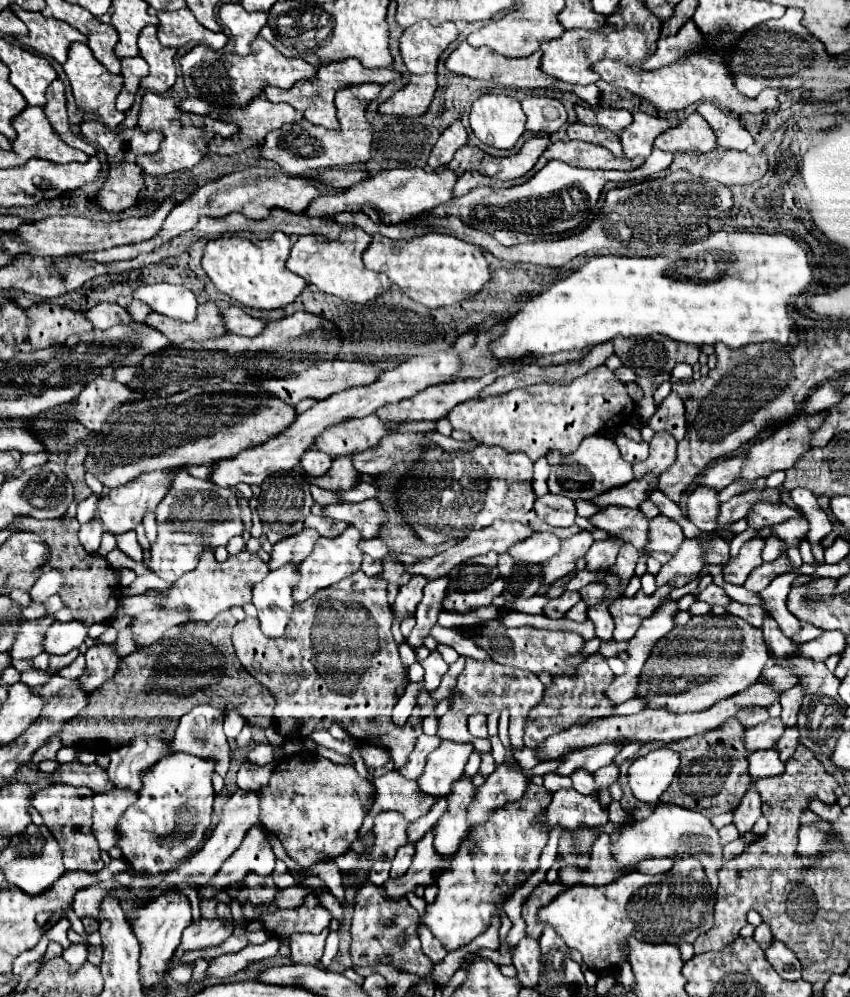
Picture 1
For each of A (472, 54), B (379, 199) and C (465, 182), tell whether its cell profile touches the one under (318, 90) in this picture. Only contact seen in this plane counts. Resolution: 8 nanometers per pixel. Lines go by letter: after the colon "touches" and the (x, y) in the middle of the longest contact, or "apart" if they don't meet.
A: apart
B: apart
C: apart

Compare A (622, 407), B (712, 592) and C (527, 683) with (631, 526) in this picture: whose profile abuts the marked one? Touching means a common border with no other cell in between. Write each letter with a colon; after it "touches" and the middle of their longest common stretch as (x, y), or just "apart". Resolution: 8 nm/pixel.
A: apart
B: apart
C: apart

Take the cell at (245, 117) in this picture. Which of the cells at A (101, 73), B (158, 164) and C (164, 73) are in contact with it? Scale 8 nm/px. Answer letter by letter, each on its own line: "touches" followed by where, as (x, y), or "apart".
A: apart
B: touches (209, 142)
C: apart

